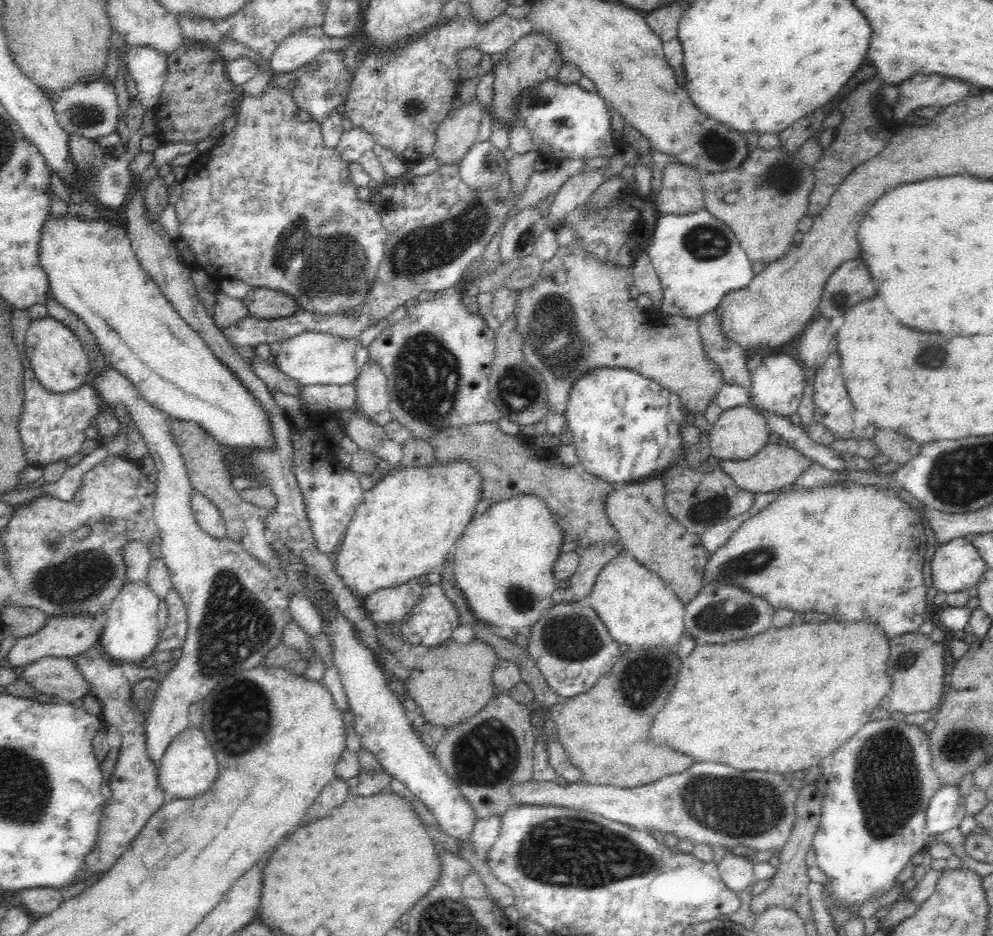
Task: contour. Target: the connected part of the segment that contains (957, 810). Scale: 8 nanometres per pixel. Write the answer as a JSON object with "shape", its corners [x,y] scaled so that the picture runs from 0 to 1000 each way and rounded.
{"shape":[[[950,840],[936,858],[932,877],[934,891],[943,892],[965,882],[973,871],[972,855],[968,855],[963,843]]]}

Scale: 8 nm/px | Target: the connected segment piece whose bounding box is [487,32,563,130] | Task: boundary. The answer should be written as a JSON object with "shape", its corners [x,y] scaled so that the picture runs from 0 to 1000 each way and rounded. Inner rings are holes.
{"shape":[[[532,34],[521,43],[510,56],[507,56],[506,66],[496,71],[498,77],[496,105],[494,112],[490,115],[495,132],[503,131],[514,139],[522,127],[521,109],[529,101],[529,98],[549,85],[559,84],[566,71],[567,65],[562,57],[562,48],[550,37]]]}

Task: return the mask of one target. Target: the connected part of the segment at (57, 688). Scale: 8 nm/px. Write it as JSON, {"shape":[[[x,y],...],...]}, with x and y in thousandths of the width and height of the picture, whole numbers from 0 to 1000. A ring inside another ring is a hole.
{"shape":[[[41,703],[25,712],[21,722],[40,743],[77,749],[90,741],[89,730],[73,703]]]}

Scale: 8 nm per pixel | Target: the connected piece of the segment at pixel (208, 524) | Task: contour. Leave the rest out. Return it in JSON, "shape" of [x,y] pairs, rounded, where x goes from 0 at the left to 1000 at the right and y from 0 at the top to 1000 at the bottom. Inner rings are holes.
{"shape":[[[194,525],[192,528],[192,542],[197,559],[209,573],[217,577],[231,575],[229,562],[222,546],[203,527]]]}

